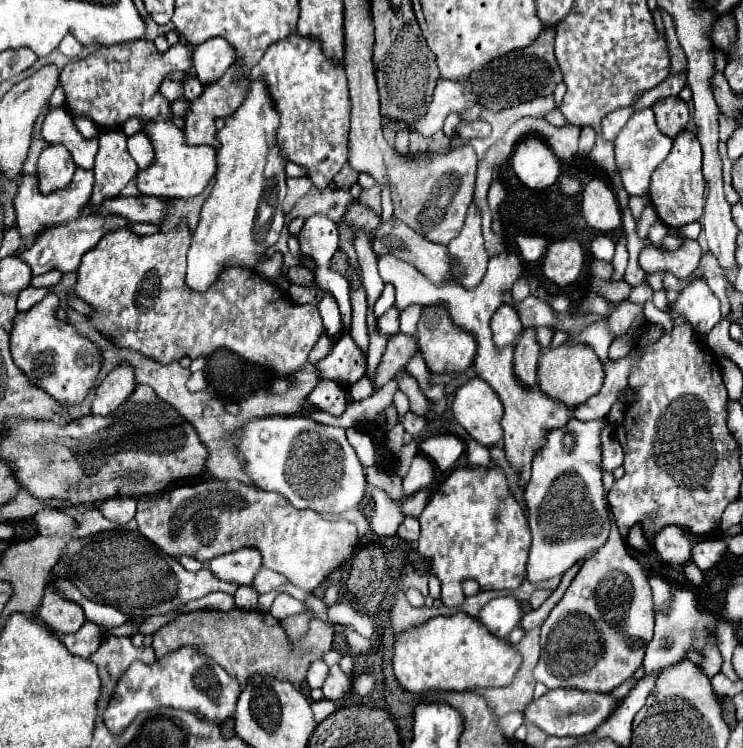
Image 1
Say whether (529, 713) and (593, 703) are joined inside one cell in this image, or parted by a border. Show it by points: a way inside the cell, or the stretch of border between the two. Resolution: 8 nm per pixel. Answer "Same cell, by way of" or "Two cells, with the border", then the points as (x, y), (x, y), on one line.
Same cell, by way of (561, 706)

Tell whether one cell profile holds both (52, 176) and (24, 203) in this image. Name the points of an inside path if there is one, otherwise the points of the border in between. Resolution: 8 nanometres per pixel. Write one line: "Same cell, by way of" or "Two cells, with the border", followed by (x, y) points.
Two cells, with the border (36, 175), (41, 194), (47, 195), (68, 187), (73, 181), (76, 166)

